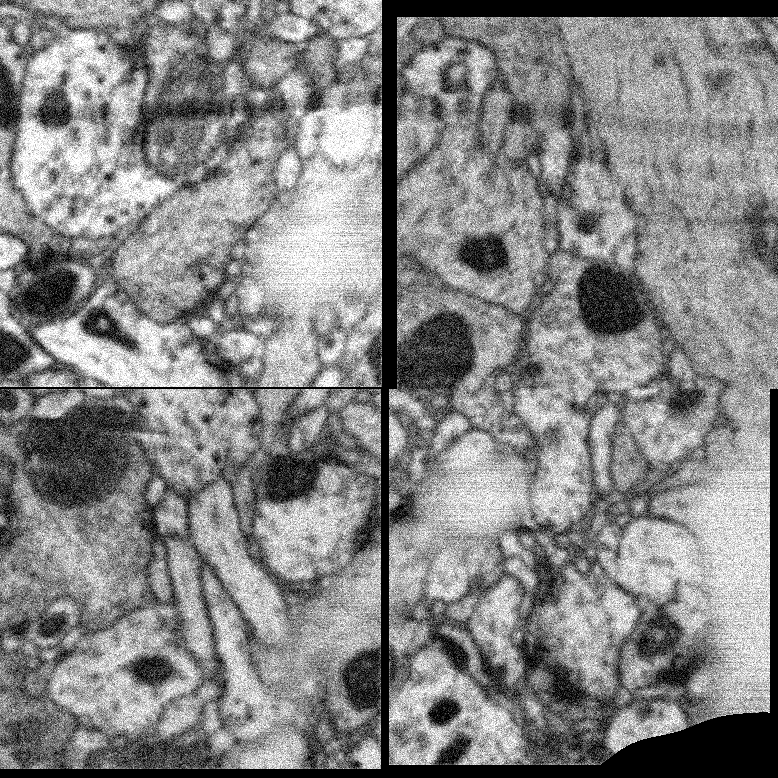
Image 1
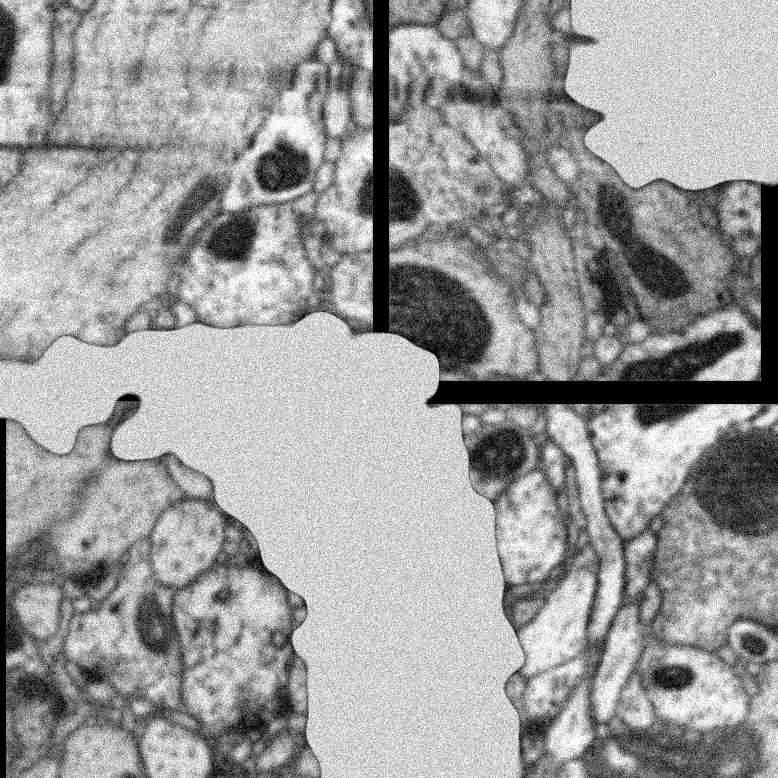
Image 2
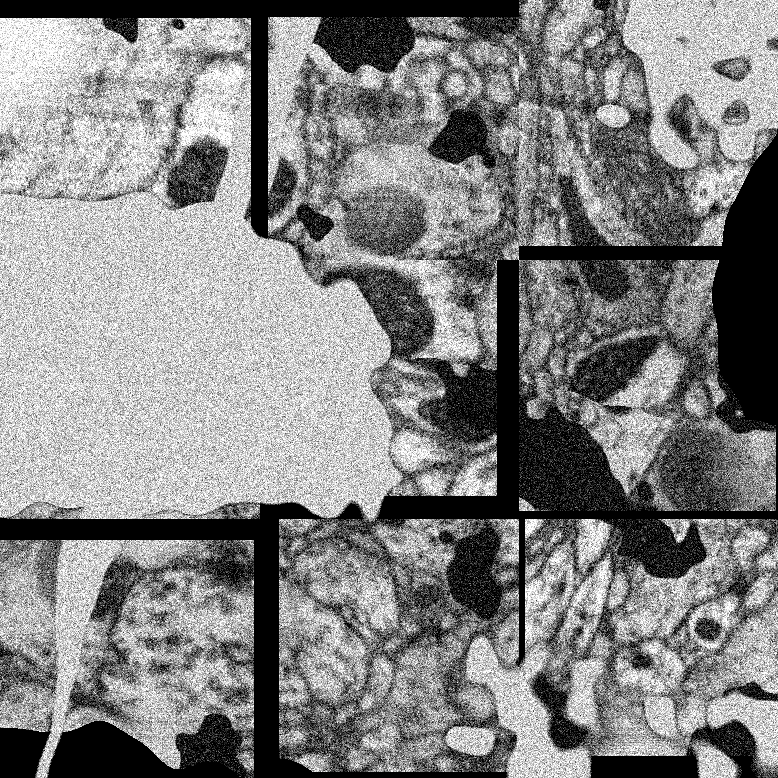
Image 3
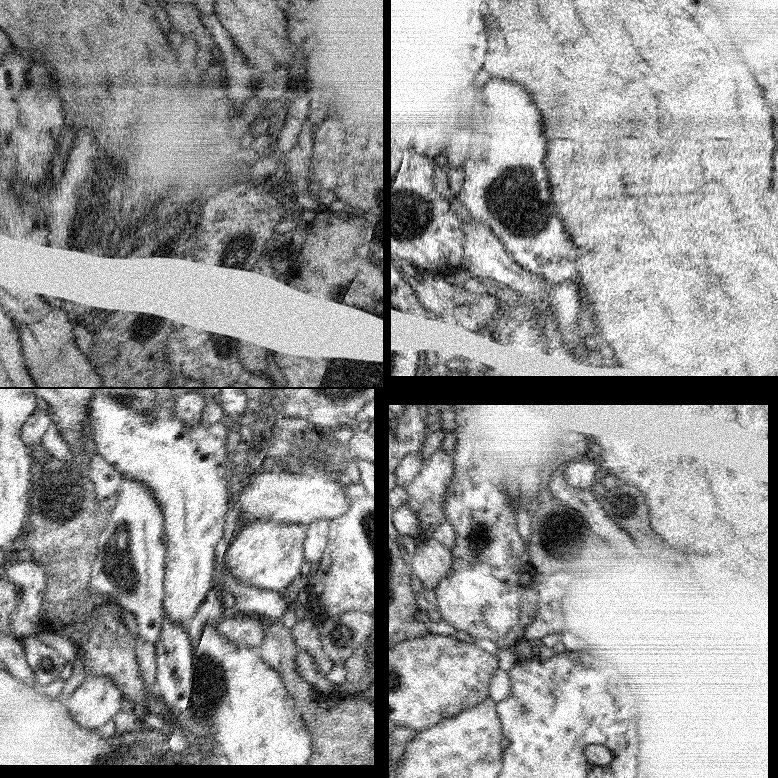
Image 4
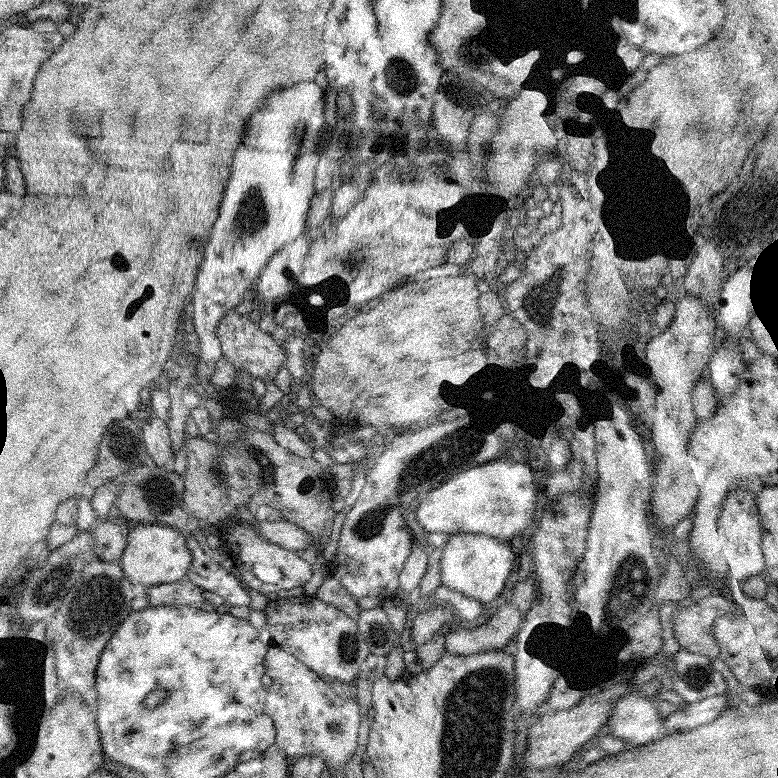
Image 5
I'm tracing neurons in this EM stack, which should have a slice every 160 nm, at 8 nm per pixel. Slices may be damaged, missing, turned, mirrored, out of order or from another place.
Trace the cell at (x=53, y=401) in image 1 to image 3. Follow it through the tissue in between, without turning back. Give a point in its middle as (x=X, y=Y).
(x=694, y=401)

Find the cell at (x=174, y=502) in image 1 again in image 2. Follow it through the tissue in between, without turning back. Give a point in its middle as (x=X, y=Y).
(x=641, y=551)

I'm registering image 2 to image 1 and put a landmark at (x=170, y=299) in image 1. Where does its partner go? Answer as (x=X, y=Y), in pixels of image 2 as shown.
(x=672, y=308)

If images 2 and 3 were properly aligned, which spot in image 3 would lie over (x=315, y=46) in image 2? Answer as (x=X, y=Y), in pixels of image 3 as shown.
(x=231, y=59)

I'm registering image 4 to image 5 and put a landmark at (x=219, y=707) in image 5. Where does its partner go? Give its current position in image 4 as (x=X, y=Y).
(x=543, y=771)

